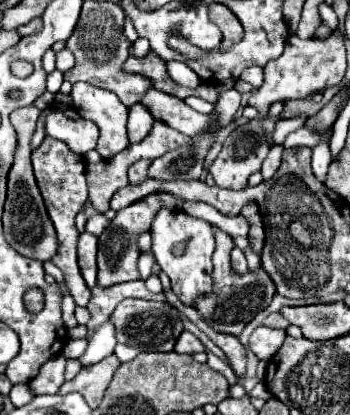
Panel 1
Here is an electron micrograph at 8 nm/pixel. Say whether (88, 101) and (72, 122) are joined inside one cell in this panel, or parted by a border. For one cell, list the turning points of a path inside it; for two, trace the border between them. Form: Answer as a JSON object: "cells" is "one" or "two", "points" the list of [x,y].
{"cells":"two","points":[[73,106],[84,119],[92,121],[98,127],[99,137],[95,149]]}

